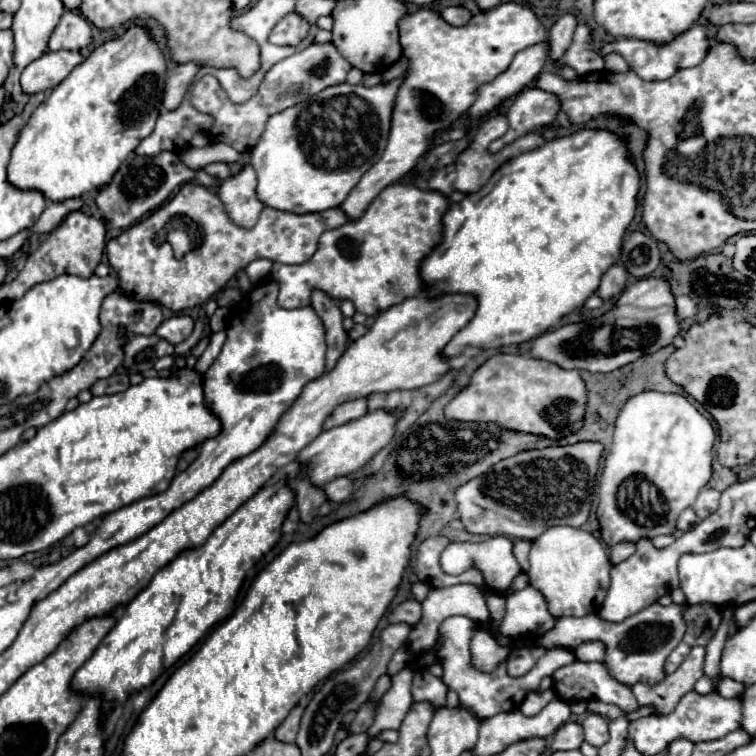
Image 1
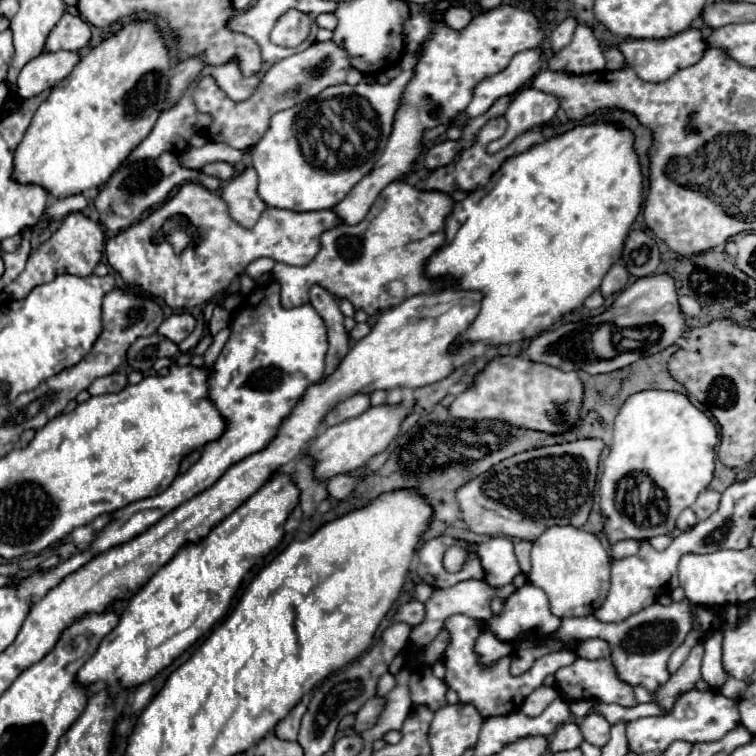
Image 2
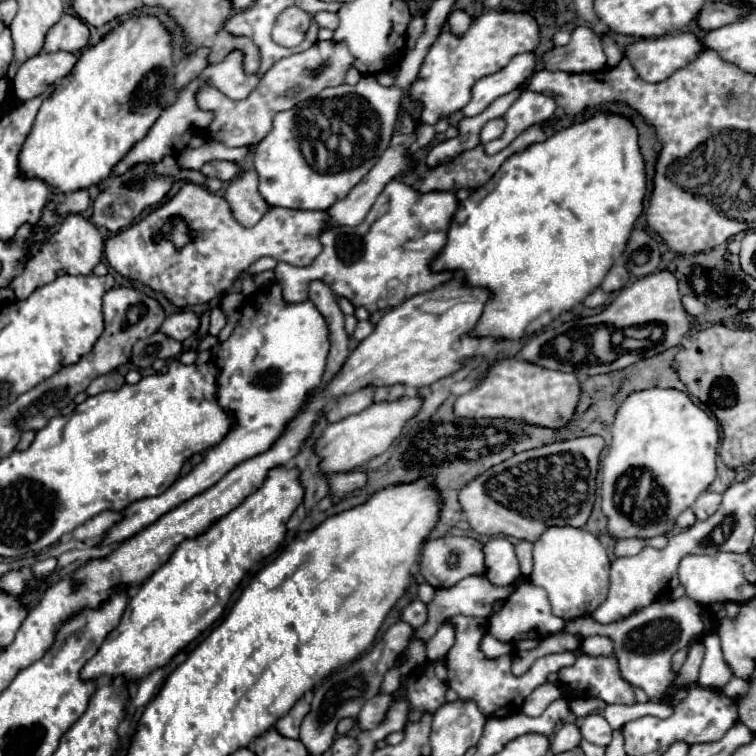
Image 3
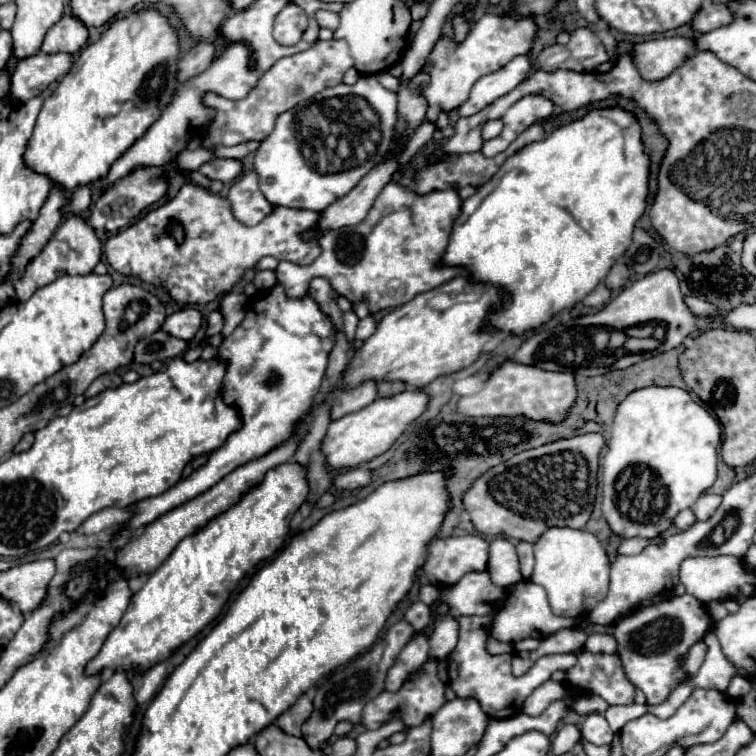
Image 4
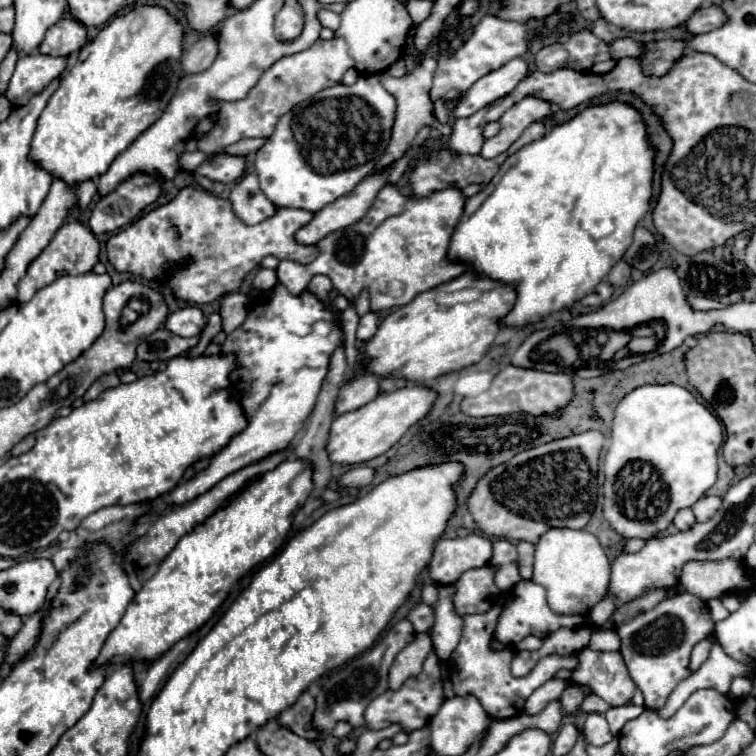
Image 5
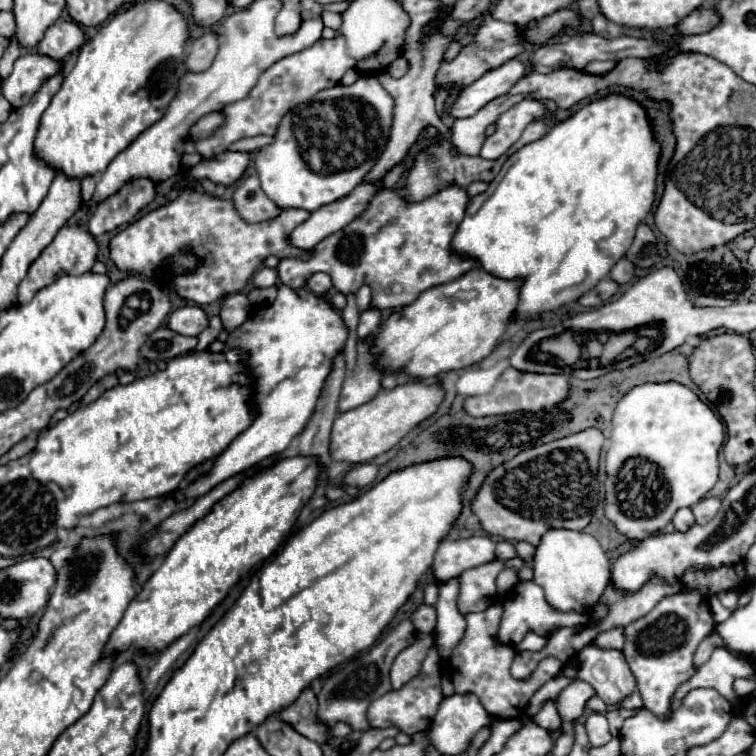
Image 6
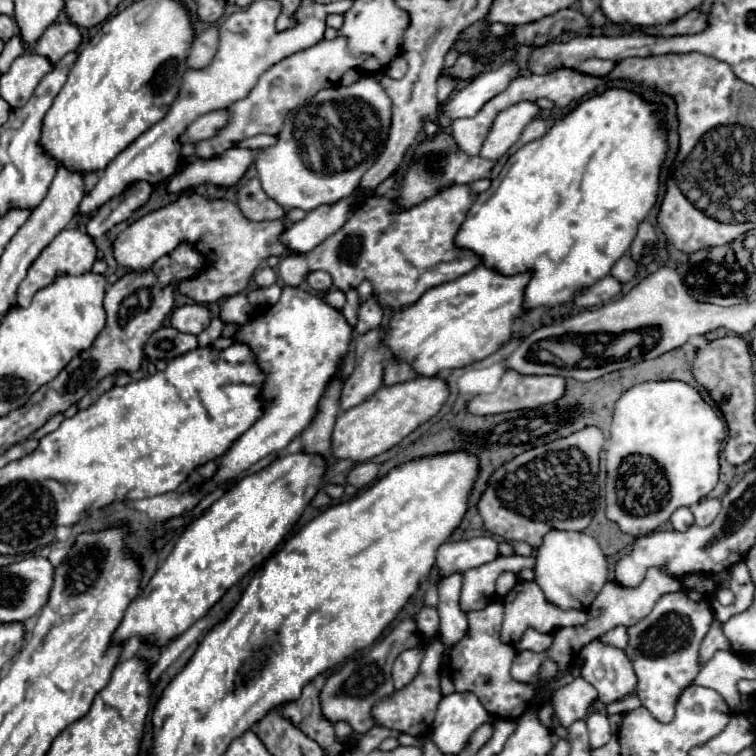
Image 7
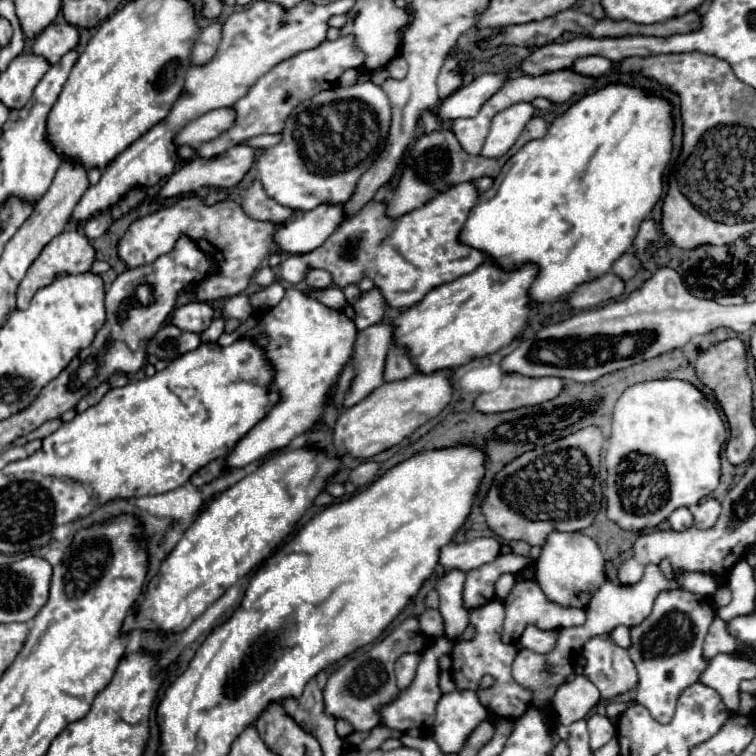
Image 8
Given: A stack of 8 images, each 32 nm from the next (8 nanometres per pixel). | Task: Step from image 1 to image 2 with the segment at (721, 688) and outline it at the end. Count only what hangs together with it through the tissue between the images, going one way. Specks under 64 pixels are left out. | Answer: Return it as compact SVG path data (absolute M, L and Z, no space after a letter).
M728 678L728 680L718 688L718 692L720 692L722 696L726 696L726 698L740 698L740 696L744 696L744 688L748 688L744 682Z

